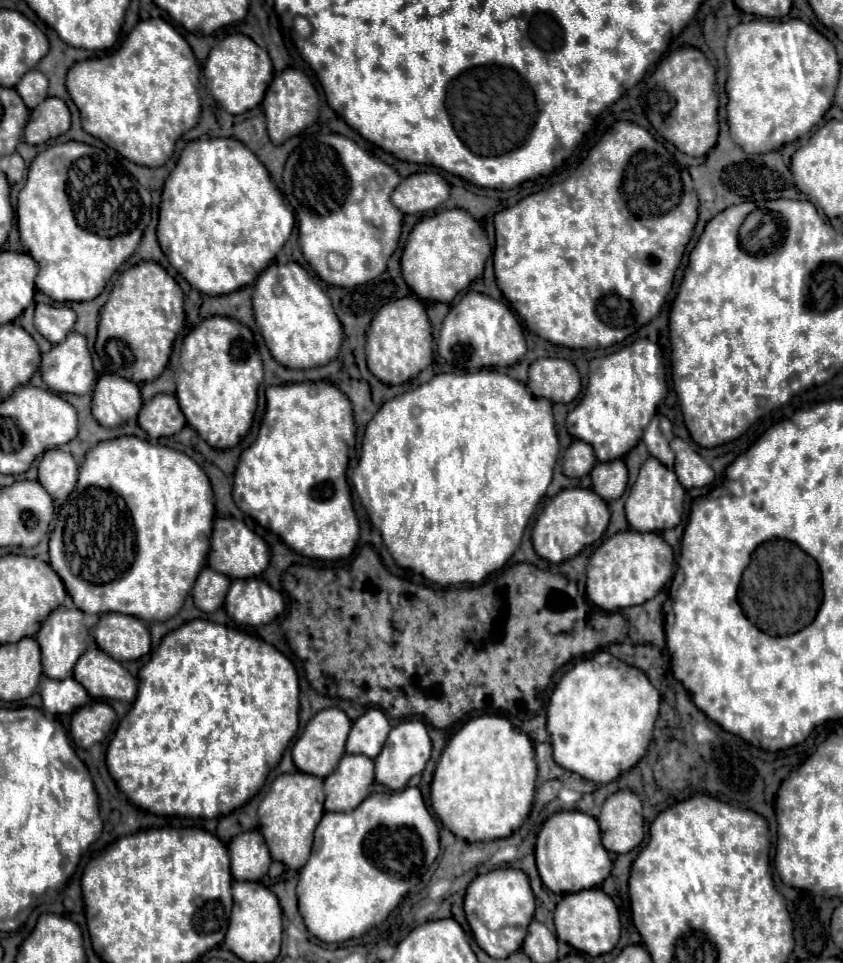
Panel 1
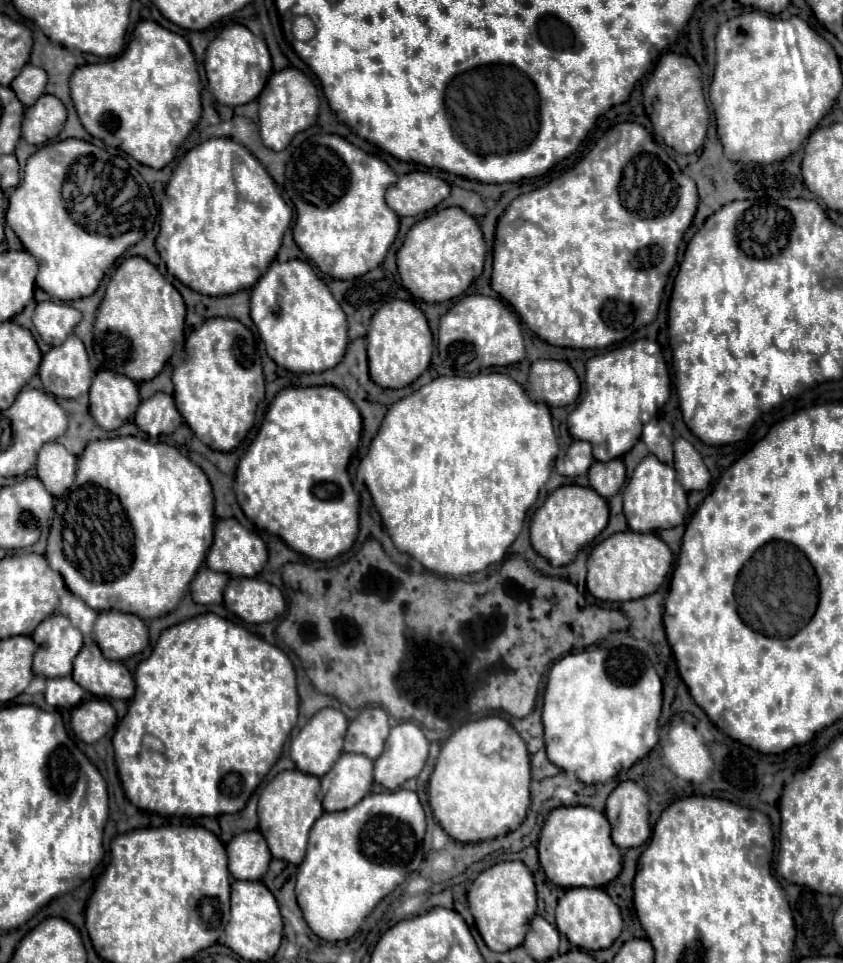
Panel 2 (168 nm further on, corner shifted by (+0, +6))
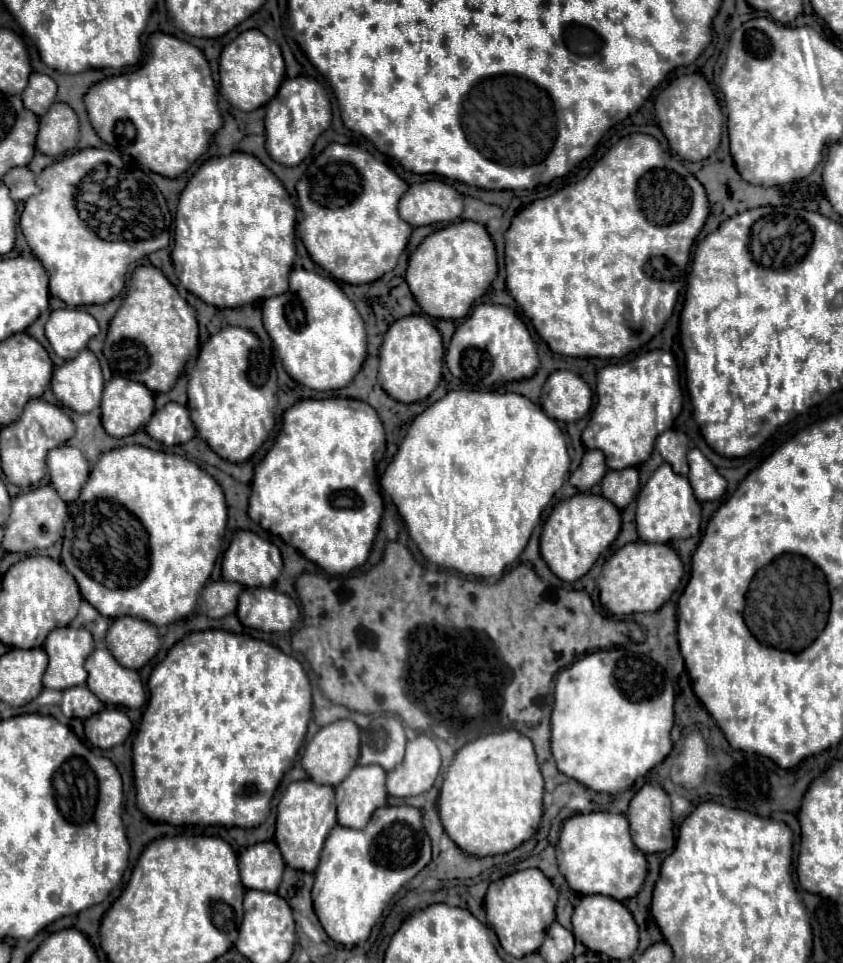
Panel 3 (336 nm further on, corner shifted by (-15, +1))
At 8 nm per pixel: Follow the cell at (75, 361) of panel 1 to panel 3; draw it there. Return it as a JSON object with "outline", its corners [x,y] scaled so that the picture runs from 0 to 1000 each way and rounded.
{"outline":[[[98,361],[87,374],[79,374],[63,386],[60,405],[75,422],[89,428],[108,428],[120,420],[122,390],[115,370]]]}

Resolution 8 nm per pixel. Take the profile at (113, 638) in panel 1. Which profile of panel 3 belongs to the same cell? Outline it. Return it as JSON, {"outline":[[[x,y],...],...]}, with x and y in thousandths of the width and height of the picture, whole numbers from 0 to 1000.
{"outline":[[[158,640],[136,642],[127,654],[125,669],[144,692],[158,696],[170,694],[191,673],[186,650]]]}

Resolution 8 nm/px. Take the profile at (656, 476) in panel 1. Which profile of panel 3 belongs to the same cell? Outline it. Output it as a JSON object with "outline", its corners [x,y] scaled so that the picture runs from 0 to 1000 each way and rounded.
{"outline":[[[791,480],[784,482],[756,515],[756,552],[758,552],[758,559],[765,563],[796,563],[801,559],[820,559],[820,557],[829,555],[829,548],[832,548],[832,523],[824,519],[824,513],[822,513],[817,498],[808,492],[801,492],[796,488],[796,482],[791,482]]]}

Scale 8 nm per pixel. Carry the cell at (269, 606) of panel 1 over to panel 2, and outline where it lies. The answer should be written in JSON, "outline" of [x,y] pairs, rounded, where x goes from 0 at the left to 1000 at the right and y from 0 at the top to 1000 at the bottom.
{"outline":[[[294,599],[270,603],[266,612],[266,628],[273,637],[292,647],[325,645],[339,632],[337,620],[330,610]]]}

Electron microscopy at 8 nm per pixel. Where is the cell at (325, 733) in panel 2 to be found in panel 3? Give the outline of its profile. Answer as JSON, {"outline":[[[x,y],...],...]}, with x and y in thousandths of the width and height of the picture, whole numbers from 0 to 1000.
{"outline":[[[400,748],[395,752],[383,754],[371,764],[371,768],[362,775],[357,795],[362,798],[362,802],[367,804],[367,808],[371,812],[383,812],[383,814],[397,816],[416,802],[416,798],[423,793],[423,787],[426,787],[426,756],[423,756],[423,752],[416,748]]]}

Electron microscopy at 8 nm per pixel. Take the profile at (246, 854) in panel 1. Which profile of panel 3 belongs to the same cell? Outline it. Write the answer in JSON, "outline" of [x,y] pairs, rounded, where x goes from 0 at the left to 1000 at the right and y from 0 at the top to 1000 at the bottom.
{"outline":[[[307,874],[284,889],[284,906],[291,922],[329,926],[338,903],[336,889],[326,874]]]}

